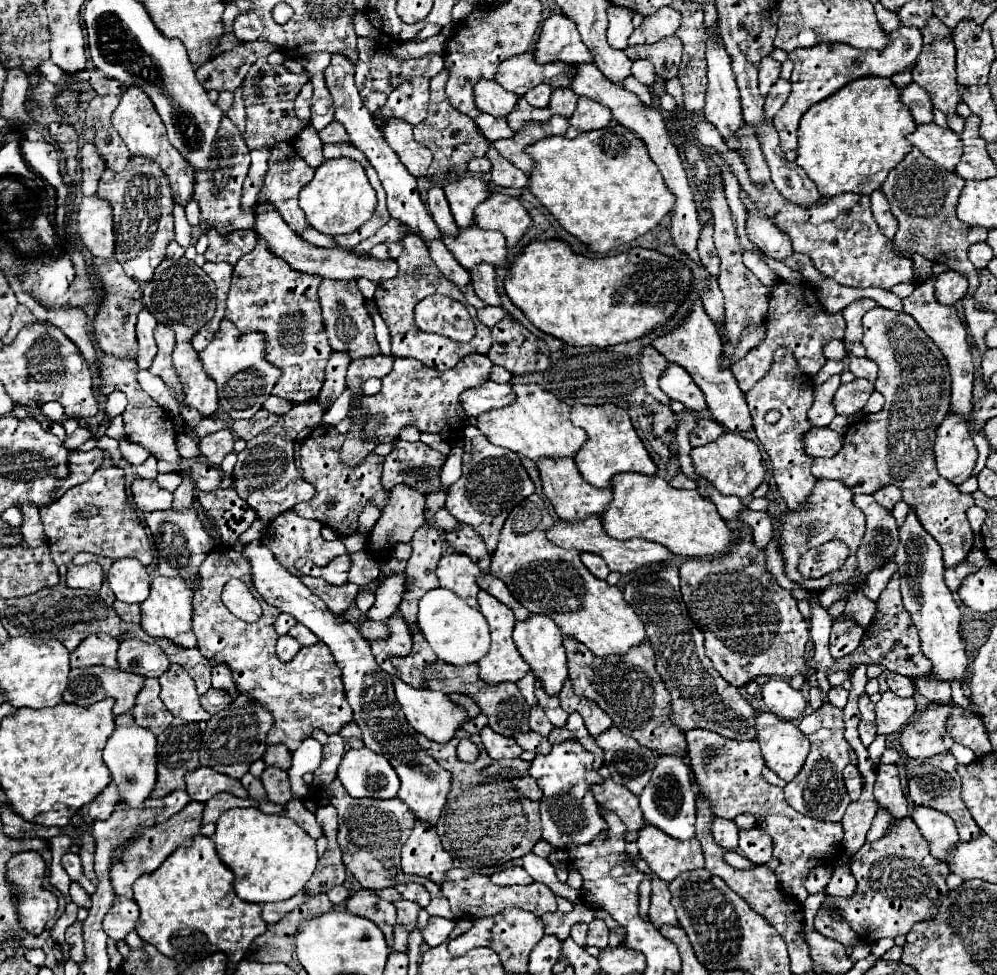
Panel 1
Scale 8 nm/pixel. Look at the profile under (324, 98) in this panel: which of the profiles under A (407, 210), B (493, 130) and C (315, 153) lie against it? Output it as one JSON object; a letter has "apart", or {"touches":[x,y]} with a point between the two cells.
{"A":{"touches":[330,94]},"B":"apart","C":{"touches":[313,125]}}

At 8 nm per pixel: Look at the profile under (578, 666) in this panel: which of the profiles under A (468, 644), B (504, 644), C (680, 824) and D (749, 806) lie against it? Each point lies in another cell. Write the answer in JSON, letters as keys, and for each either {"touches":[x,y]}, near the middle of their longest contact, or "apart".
{"A":"apart","B":"apart","C":{"touches":[669,753]},"D":{"touches":[686,744]}}

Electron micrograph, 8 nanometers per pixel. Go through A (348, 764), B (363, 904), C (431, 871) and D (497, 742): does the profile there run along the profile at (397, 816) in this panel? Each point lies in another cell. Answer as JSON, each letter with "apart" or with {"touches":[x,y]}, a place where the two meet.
{"A":{"touches":[361,797]},"B":{"touches":[370,888]},"C":{"touches":[404,843]},"D":"apart"}

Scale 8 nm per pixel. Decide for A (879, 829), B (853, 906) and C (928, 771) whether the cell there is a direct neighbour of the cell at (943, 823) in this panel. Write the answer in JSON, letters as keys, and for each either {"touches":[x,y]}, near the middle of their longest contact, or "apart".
{"A":"apart","B":{"touches":[926,841]},"C":{"touches":[946,815]}}

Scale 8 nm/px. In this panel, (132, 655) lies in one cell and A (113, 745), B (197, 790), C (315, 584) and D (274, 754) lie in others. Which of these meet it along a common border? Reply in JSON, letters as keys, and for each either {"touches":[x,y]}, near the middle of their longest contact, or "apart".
{"A":"apart","B":"apart","C":"apart","D":"apart"}

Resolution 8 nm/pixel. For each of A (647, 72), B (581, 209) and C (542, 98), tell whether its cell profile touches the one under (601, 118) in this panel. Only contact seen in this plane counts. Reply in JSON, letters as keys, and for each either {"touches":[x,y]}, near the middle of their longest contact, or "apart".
{"A":"apart","B":{"touches":[585,131]},"C":"apart"}

